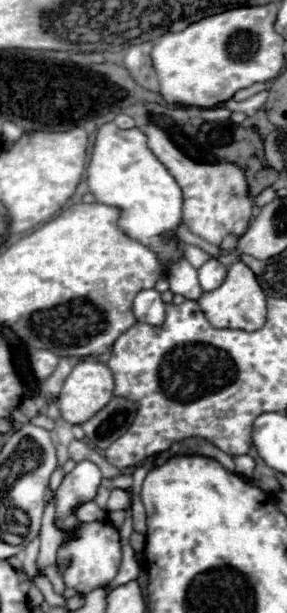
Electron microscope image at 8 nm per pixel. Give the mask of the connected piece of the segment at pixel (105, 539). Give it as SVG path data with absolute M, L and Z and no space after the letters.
M94 520L88 524L80 524L74 536L62 542L56 556L58 574L64 578L66 588L76 590L78 594L88 594L92 592L92 588L106 586L118 574L120 562L122 562L120 532L108 520Z

